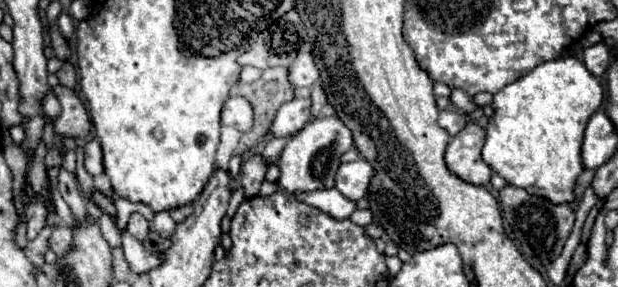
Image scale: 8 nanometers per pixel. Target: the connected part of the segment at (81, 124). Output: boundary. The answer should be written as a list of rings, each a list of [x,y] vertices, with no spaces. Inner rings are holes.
[[[61,84],[53,88],[53,94],[61,104],[59,116],[51,120],[53,130],[59,136],[69,136],[69,138],[87,136],[87,132],[91,128],[91,122],[89,122],[89,116],[85,112],[79,96],[71,88],[65,88]]]

